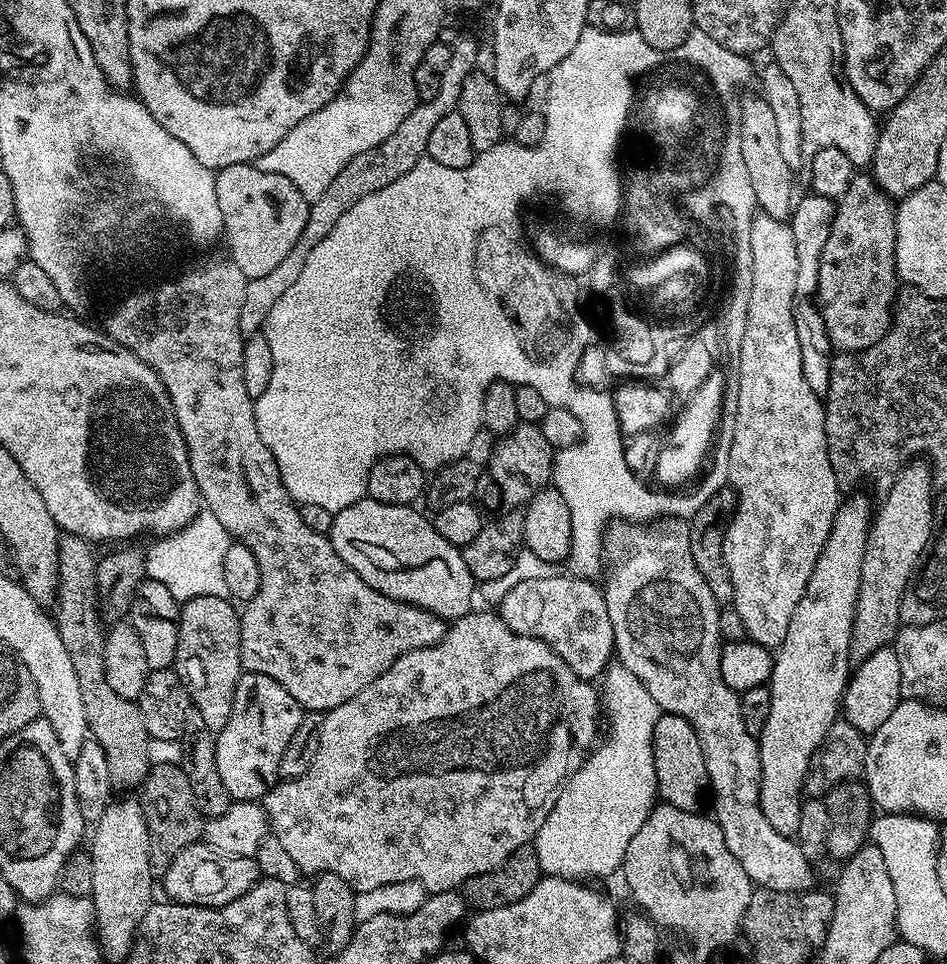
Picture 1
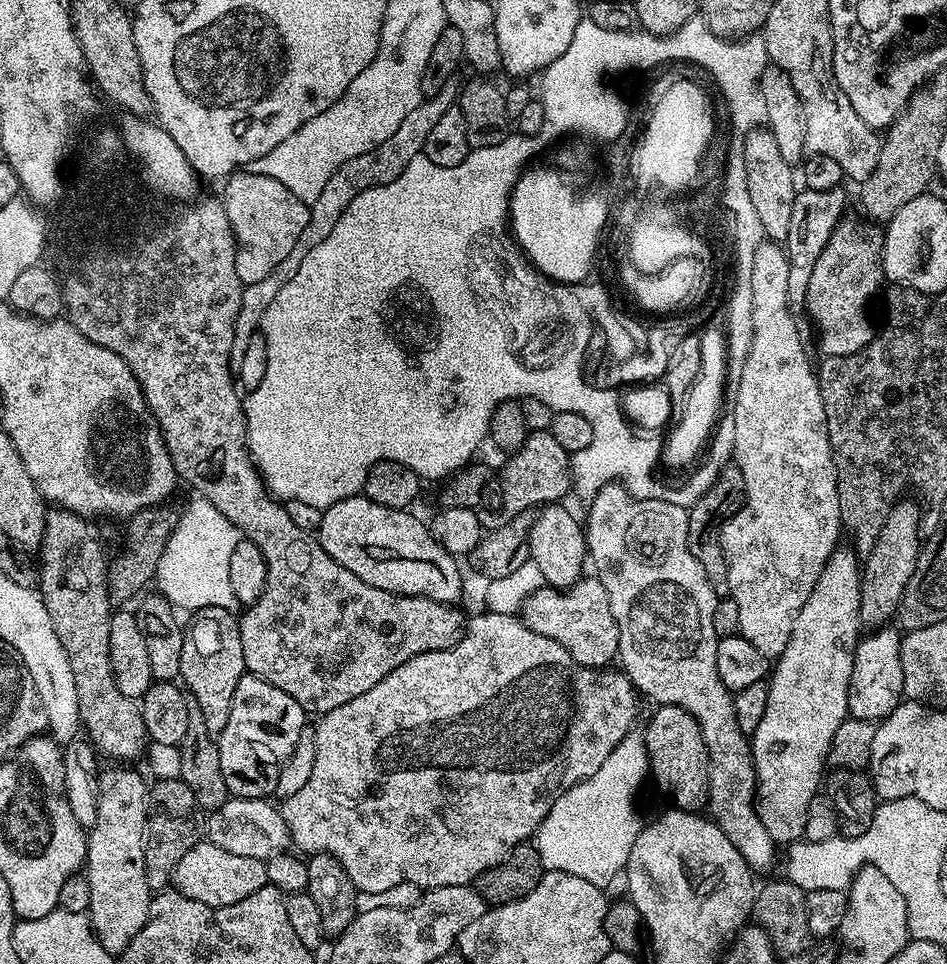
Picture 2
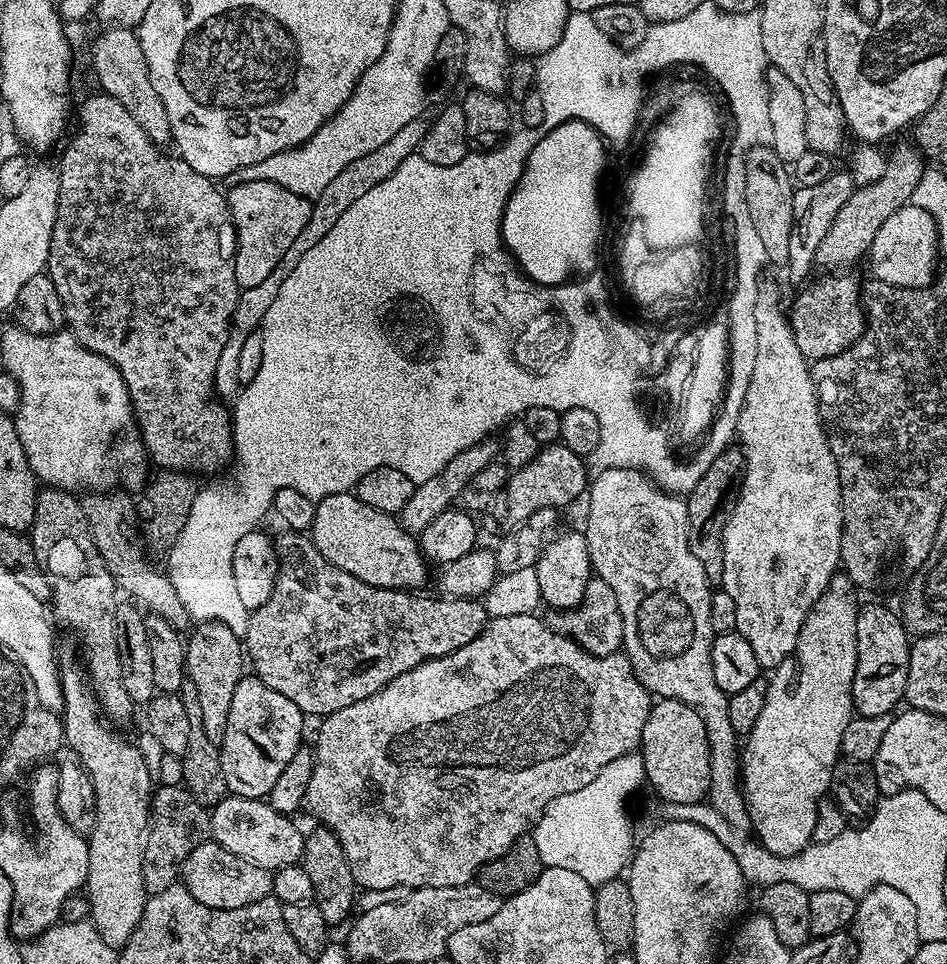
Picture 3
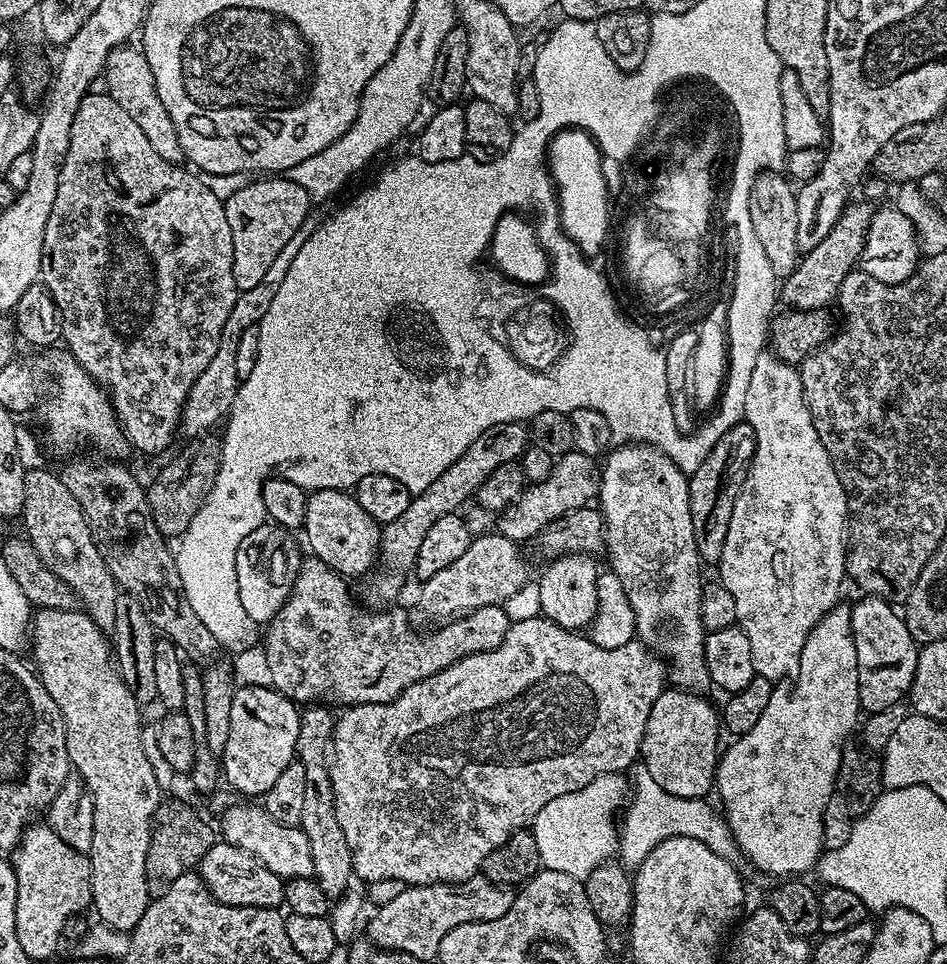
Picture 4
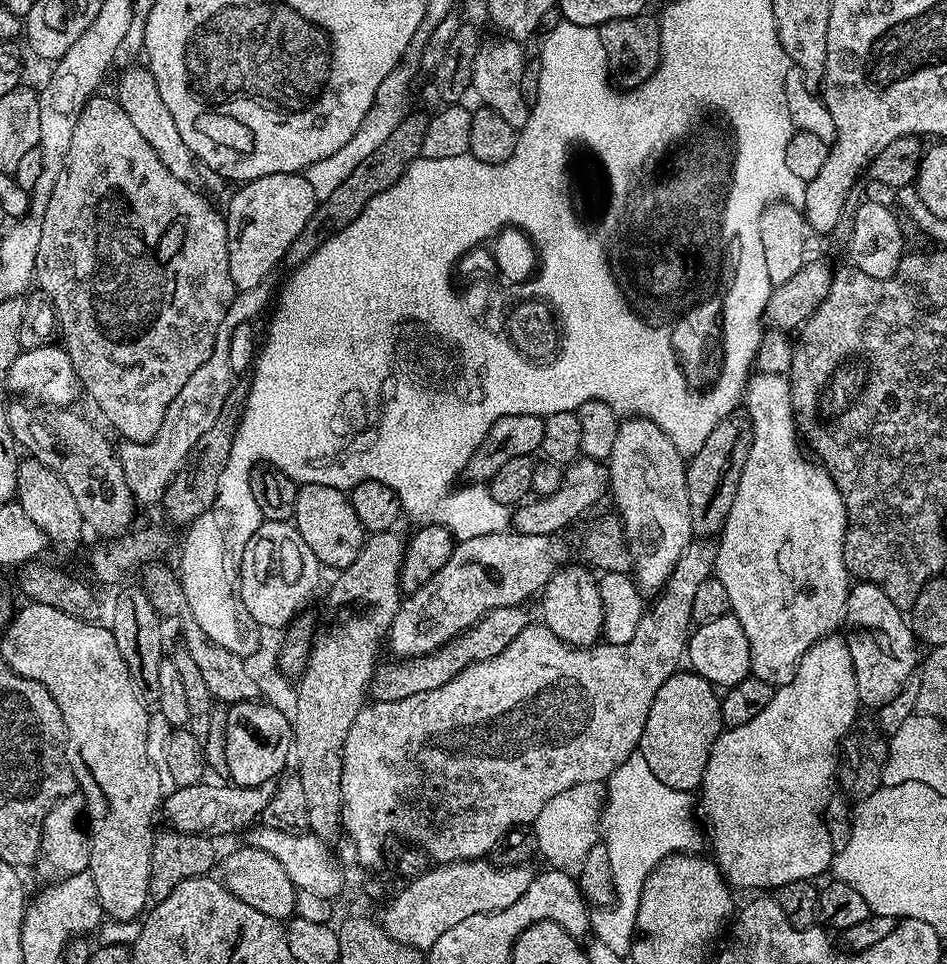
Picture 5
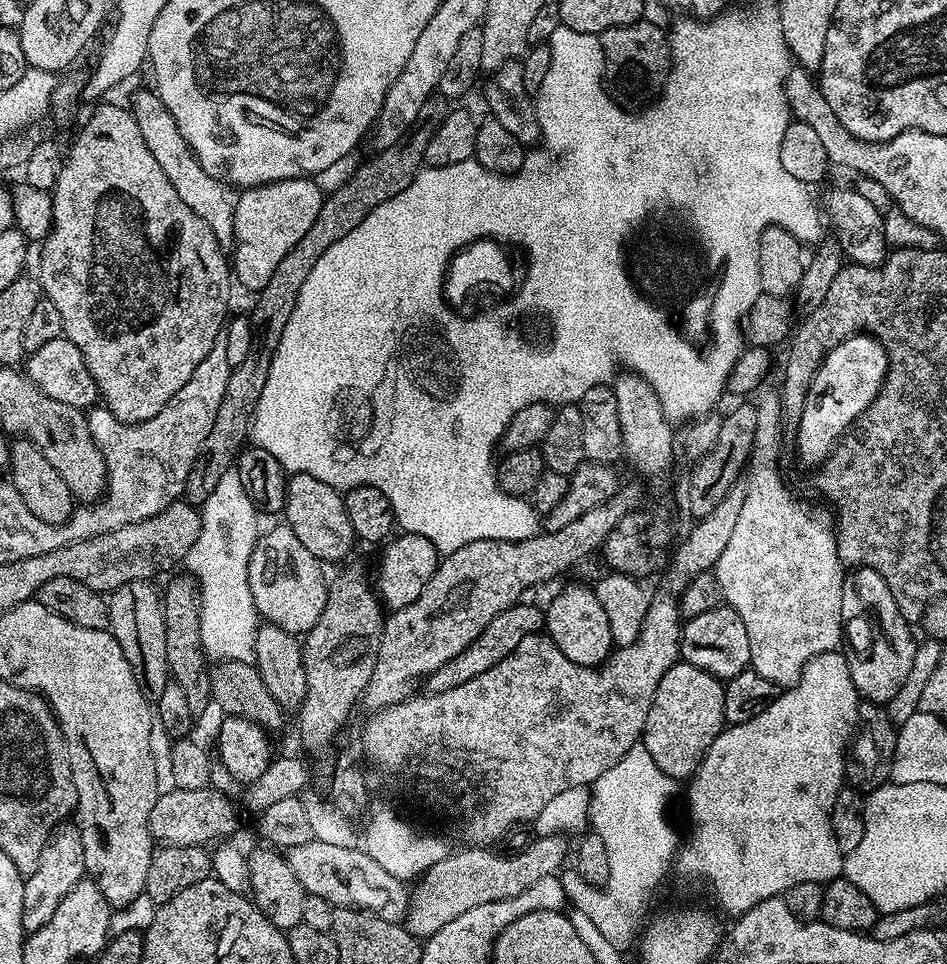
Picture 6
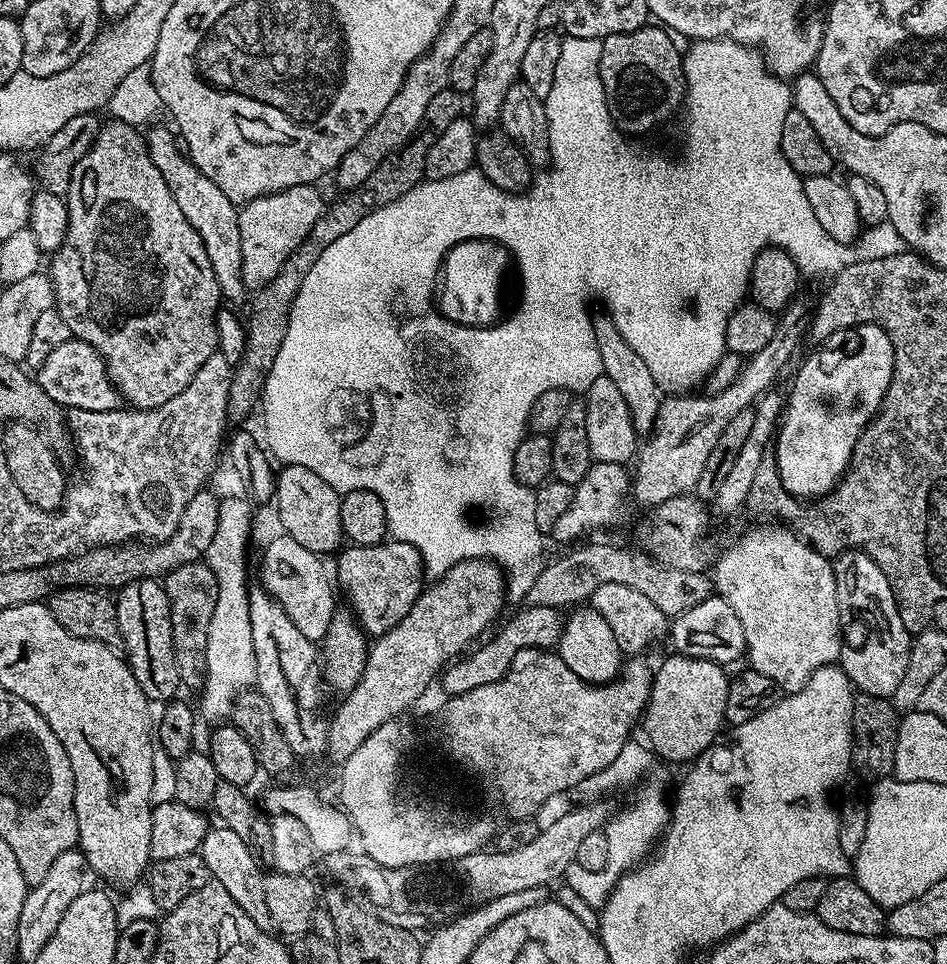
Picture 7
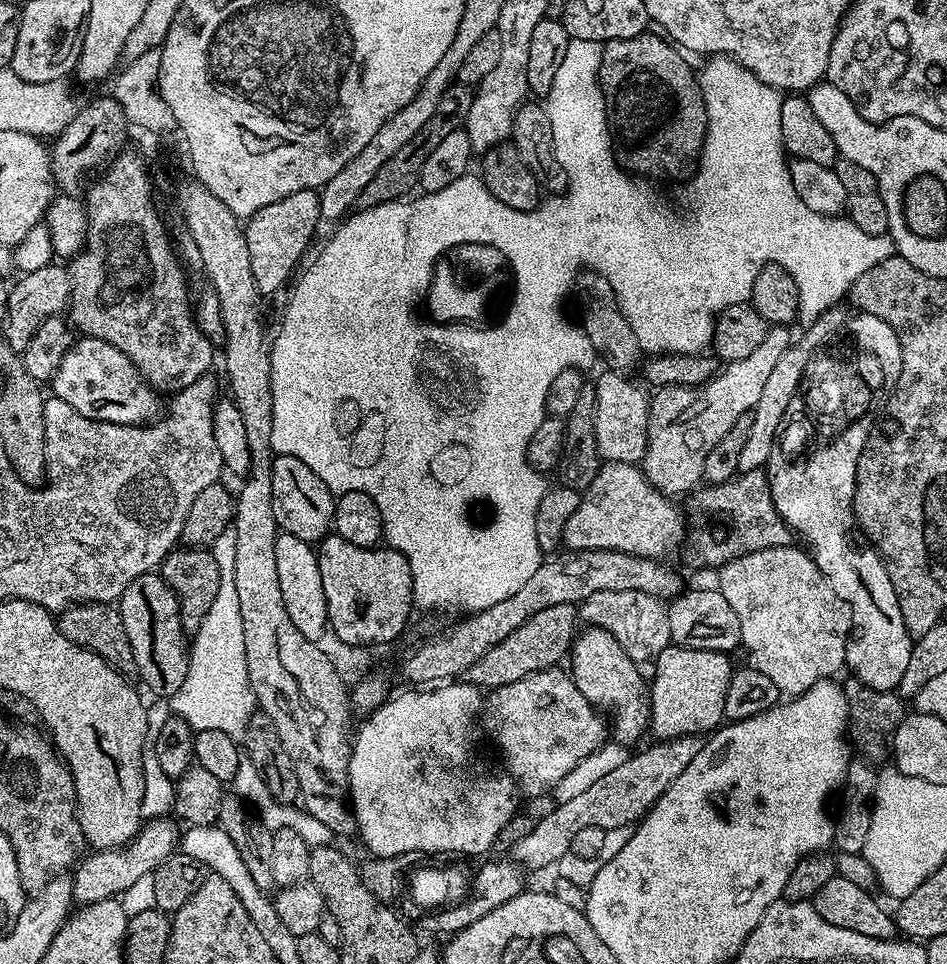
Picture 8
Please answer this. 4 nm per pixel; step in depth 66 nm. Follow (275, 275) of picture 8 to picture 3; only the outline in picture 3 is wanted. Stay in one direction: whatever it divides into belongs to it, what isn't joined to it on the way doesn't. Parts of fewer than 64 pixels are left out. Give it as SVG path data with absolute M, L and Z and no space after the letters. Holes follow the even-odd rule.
M242 182L227 193L228 213L236 227L236 261L234 278L240 289L258 286L270 278L270 270L282 262L282 254L294 246L294 238L302 234L302 226L310 222L312 205L298 194L290 194L286 186L274 182Z

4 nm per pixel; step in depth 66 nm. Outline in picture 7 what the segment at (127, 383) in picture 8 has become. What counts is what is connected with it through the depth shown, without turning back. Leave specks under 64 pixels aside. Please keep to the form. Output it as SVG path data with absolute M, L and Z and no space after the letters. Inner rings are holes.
M78 339L62 342L62 346L51 352L42 362L42 366L35 369L34 378L46 390L46 394L61 409L94 410L95 412L115 412L121 407L120 391L112 385L104 360L86 342Z

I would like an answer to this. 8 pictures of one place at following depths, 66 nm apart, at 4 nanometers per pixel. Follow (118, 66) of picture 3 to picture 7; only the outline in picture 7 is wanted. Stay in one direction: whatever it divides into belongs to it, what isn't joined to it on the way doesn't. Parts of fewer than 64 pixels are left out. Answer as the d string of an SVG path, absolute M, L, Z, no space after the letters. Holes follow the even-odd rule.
M160 126L149 127L146 132L150 158L154 158L154 166L158 166L162 178L166 178L166 186L170 186L174 202L178 202L182 214L186 214L186 222L198 230L198 238L202 238L206 246L206 258L210 258L210 266L218 278L221 297L225 301L236 300L246 292L242 278L242 234L238 234L237 205L232 204L230 198L226 198L226 194L222 194L222 190L218 190L202 170L198 170L198 166L194 166L171 127L156 127Z

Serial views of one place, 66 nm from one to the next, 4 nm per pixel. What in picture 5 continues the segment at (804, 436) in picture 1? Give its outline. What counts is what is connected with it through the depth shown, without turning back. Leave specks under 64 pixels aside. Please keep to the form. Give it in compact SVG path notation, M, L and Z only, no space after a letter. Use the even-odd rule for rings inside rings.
M756 372L748 377L748 386L744 390L742 397L743 407L746 414L752 420L754 438L752 439L752 449L748 455L748 461L744 467L742 478L738 482L738 490L734 502L730 506L730 514L726 518L723 530L720 531L718 543L716 544L716 567L714 574L726 586L726 594L730 594L730 612L742 622L742 630L746 630L746 638L750 642L750 662L752 663L751 675L762 678L762 682L773 686L789 684L796 673L796 665L824 636L831 636L837 631L836 628L846 616L848 607L848 594L850 591L850 573L844 561L844 531L848 525L848 515L842 494L838 486L830 478L828 471L820 466L816 468L800 453L800 444L796 441L796 424L798 417L792 409L792 399L790 398L790 386L788 385L787 375L766 374Z

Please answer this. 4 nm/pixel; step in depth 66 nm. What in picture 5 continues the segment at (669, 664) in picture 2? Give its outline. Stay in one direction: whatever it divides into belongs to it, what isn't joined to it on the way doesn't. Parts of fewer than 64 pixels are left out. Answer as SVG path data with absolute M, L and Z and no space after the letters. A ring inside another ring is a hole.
M633 415L621 419L618 426L618 438L614 438L614 450L610 450L608 459L608 478L610 481L610 500L616 503L615 511L624 526L624 543L629 557L636 559L634 579L641 589L663 589L672 579L676 563L694 538L690 522L690 498L686 486L686 460L680 451L666 438L666 434L652 420Z

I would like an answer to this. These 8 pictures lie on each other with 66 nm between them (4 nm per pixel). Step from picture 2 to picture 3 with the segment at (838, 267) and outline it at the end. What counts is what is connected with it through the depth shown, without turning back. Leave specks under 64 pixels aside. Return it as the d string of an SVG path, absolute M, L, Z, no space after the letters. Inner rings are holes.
M824 274L821 280L813 279L812 288L799 289L796 301L790 308L790 323L794 342L802 350L804 359L811 362L842 354L858 338L866 327L866 312L862 307L862 284L852 274Z

